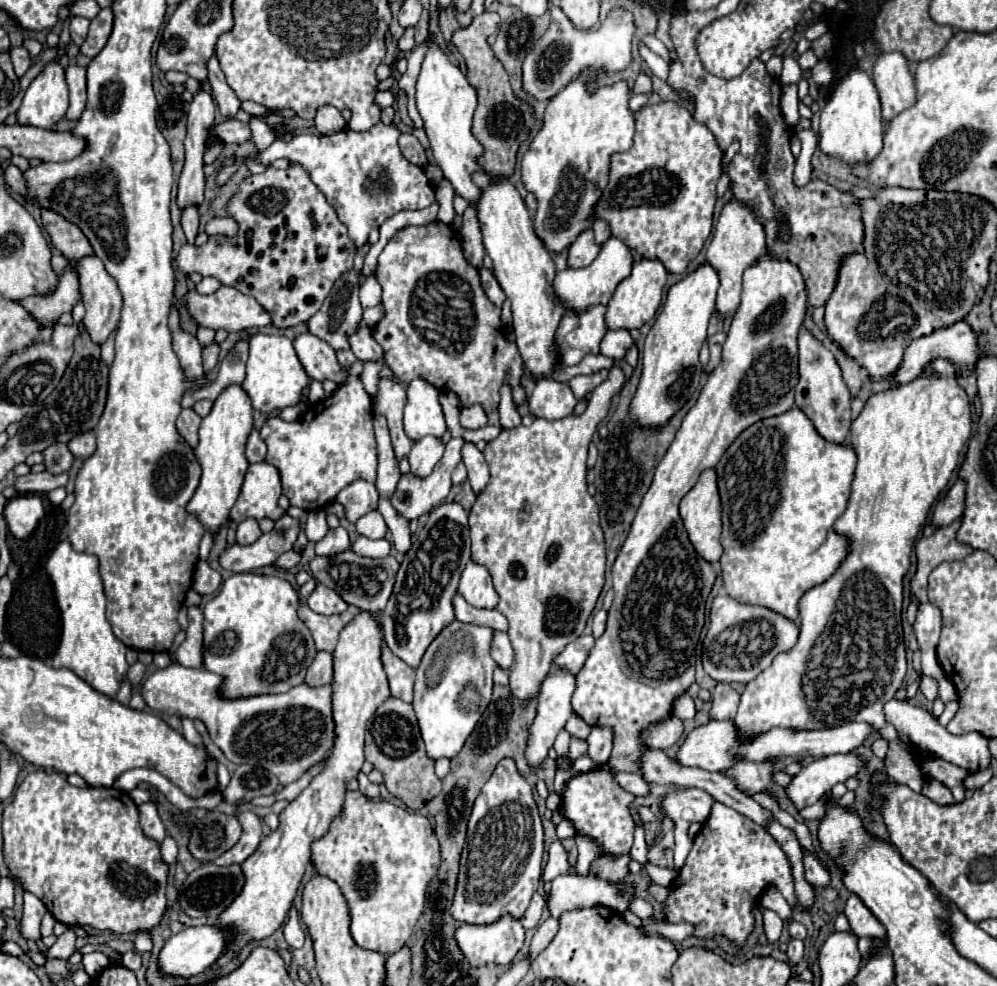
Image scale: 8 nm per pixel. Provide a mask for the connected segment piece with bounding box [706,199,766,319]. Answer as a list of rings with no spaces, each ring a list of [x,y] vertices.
[[[732,199],[728,205],[724,205],[720,219],[716,223],[716,231],[712,237],[712,243],[706,251],[708,265],[714,267],[720,279],[718,287],[718,299],[716,299],[716,313],[720,319],[726,319],[736,313],[740,307],[740,293],[742,293],[742,273],[760,261],[760,257],[766,253],[764,249],[764,227],[756,221],[756,213],[750,207],[740,205],[740,201]]]

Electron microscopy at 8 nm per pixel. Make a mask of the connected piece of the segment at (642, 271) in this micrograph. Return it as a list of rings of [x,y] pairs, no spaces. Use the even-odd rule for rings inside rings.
[[[640,259],[634,261],[632,271],[626,279],[622,279],[608,303],[608,313],[606,313],[606,323],[610,329],[636,329],[644,323],[648,323],[660,303],[662,303],[662,289],[666,285],[666,267],[658,259]]]

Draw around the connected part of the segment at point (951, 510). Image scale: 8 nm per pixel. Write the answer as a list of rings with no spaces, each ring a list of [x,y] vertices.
[[[958,479],[944,499],[940,499],[934,507],[934,523],[944,527],[956,521],[964,513],[964,499],[966,499],[966,481]]]

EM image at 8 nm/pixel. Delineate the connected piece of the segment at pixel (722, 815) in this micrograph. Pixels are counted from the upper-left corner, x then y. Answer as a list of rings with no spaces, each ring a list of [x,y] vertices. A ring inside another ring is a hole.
[[[714,803],[708,821],[694,837],[694,847],[688,853],[678,877],[674,879],[666,901],[662,903],[662,913],[666,923],[692,923],[694,937],[698,939],[724,935],[736,947],[742,947],[754,929],[754,909],[758,905],[756,899],[770,887],[786,893],[786,877],[776,877],[776,841],[764,833],[764,827],[748,821],[748,817],[736,813],[734,809],[728,809],[726,805]]]

